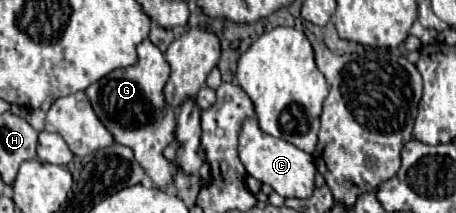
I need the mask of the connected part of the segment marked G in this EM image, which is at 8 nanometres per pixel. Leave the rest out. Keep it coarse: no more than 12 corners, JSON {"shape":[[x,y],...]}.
{"shape":[[149,39],[139,61],[87,87],[117,143],[169,191],[175,111],[169,63]]}

